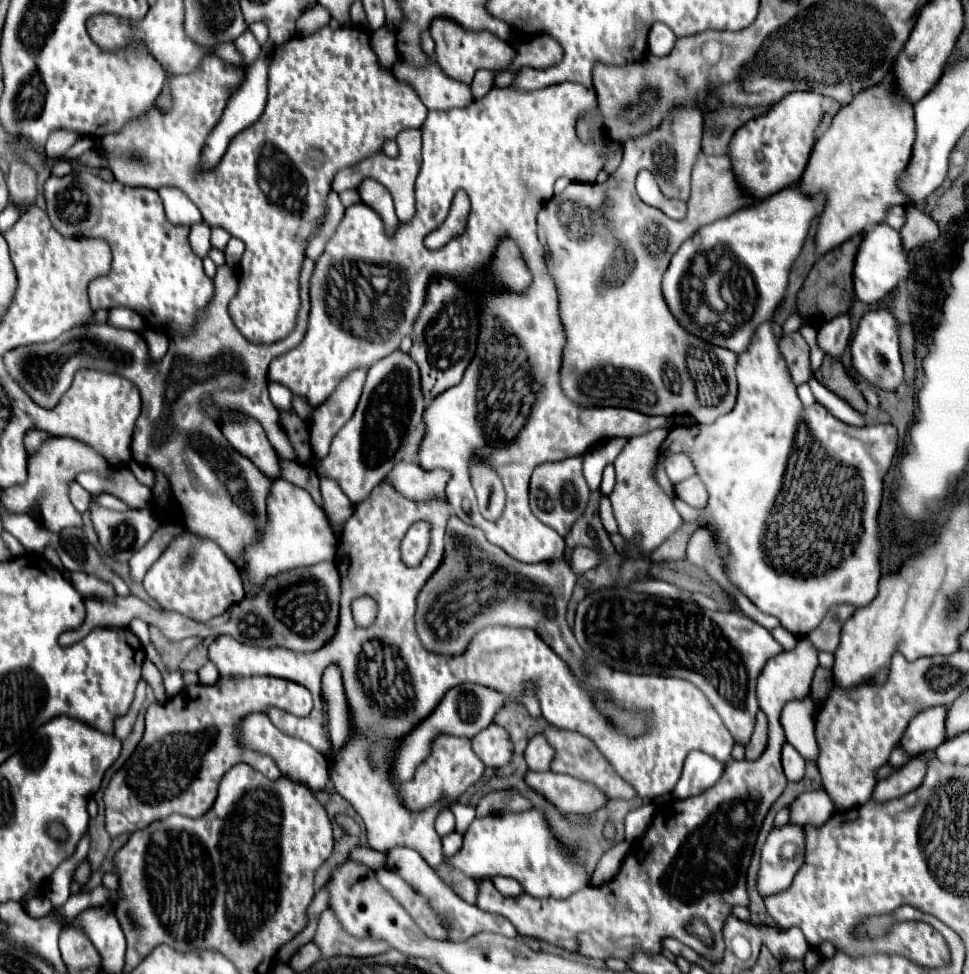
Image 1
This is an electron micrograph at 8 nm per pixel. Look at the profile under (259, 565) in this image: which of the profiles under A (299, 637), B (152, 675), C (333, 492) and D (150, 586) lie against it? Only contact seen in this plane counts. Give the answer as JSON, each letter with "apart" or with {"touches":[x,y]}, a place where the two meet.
{"A":{"touches":[274,575]},"B":"apart","C":{"touches":[327,520]},"D":{"touches":[242,583]}}

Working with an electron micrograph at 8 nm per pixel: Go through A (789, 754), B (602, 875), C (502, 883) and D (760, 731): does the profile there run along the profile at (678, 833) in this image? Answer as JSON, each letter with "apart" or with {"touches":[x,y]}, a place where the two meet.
{"A":{"touches":[781,763]},"B":{"touches":[617,872]},"C":{"touches":[503,894]},"D":{"touches":[767,738]}}

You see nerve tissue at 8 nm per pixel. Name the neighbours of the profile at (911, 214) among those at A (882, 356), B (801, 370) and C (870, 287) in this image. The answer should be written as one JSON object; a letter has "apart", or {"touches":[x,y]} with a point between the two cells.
{"A":"apart","B":"apart","C":{"touches":[901,243]}}

